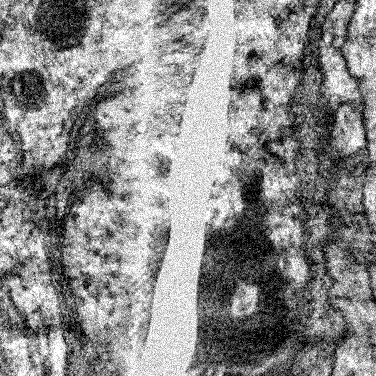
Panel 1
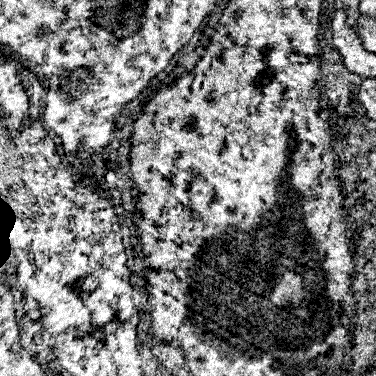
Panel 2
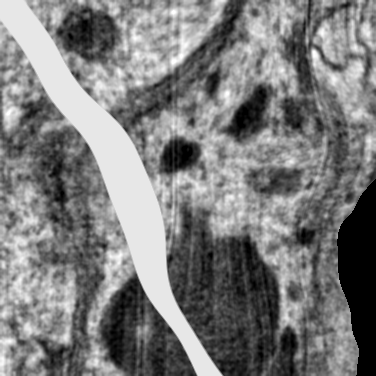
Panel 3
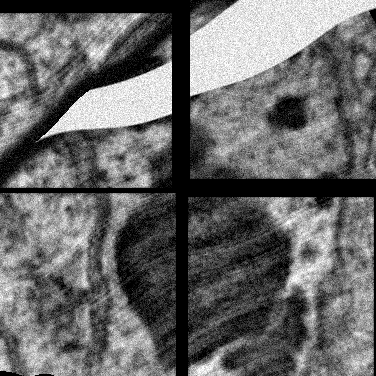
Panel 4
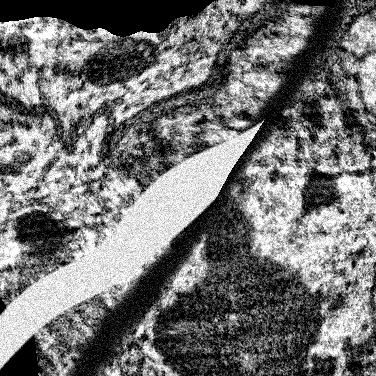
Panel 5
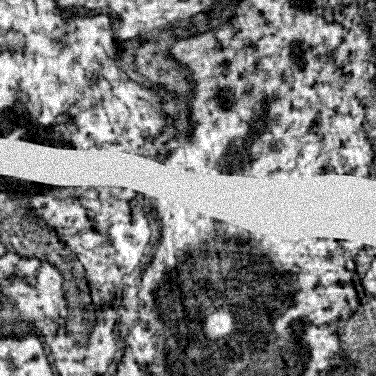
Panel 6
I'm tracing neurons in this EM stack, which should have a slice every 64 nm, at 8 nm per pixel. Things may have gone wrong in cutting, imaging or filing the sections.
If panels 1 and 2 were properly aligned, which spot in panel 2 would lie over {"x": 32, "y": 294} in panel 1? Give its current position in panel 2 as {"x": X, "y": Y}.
{"x": 102, "y": 291}

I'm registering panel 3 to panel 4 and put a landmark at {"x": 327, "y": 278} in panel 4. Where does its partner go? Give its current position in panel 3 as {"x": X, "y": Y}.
{"x": 311, "y": 316}

